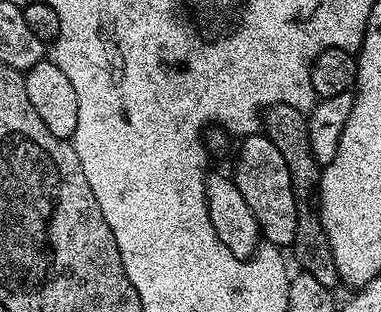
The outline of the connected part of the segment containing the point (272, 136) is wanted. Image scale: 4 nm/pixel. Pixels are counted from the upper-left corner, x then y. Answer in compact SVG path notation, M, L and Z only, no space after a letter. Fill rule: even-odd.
M282 106L279 108L269 108L263 111L264 126L263 133L267 134L268 139L282 152L282 160L290 168L292 186L296 189L297 201L296 211L298 212L298 232L294 243L296 258L300 261L299 269L305 274L310 274L318 280L318 284L326 284L330 288L335 287L335 282L341 281L338 268L334 264L334 252L330 248L330 240L324 235L324 225L320 223L320 211L315 205L304 202L317 193L320 180L321 166L316 162L310 148L310 136L308 135L308 119L305 111L298 108Z

